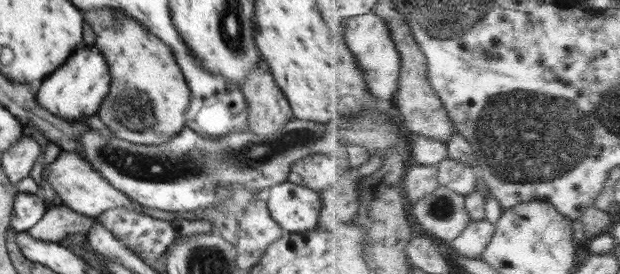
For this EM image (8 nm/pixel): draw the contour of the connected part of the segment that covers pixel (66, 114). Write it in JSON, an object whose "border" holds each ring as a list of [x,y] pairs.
{"border":[[[96,46],[80,48],[68,60],[51,72],[38,88],[37,103],[64,120],[80,120],[96,115],[109,93],[111,74],[107,60]]]}

